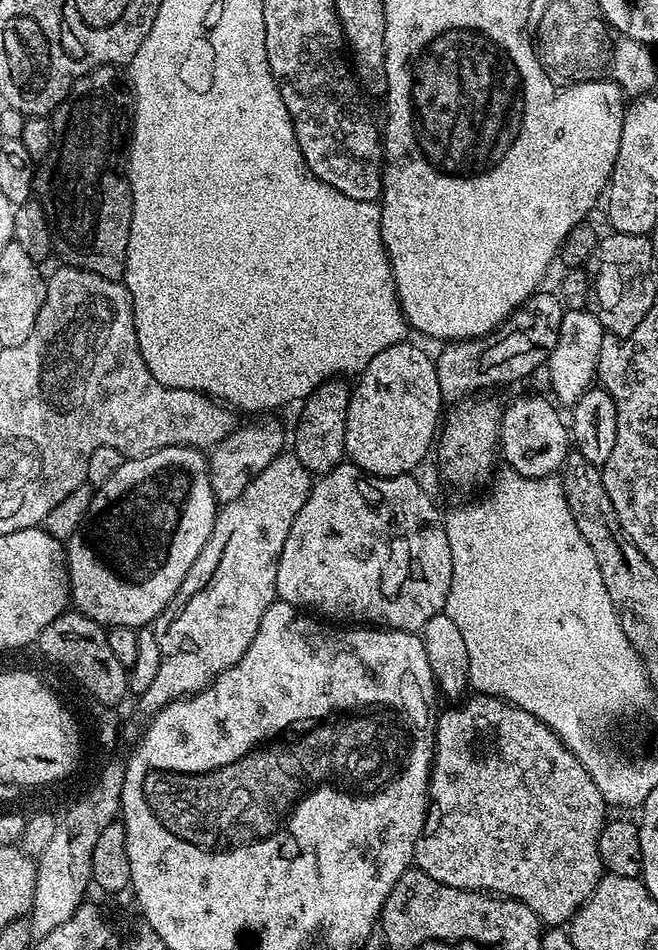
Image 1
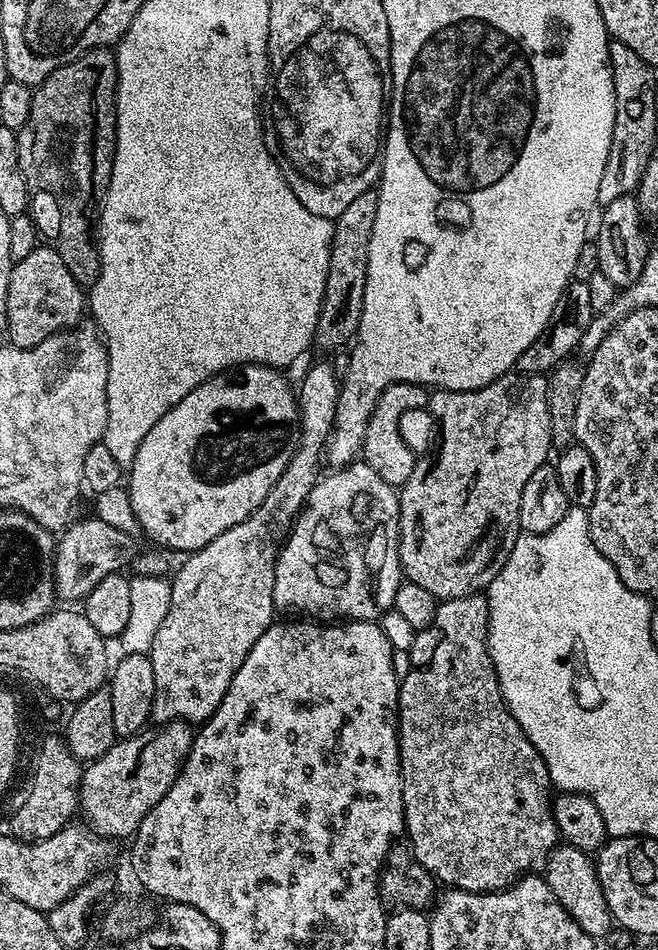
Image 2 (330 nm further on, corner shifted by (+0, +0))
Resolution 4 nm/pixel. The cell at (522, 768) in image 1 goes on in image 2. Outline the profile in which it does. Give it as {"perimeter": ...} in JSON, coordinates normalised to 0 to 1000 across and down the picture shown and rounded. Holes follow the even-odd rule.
{"perimeter":[[[736,625],[684,629],[667,633],[661,637],[663,645],[657,654],[634,664],[628,680],[617,686],[620,708],[612,708],[608,716],[608,748],[605,765],[608,768],[608,820],[614,822],[611,844],[614,845],[614,869],[619,887],[626,891],[626,900],[649,918],[670,932],[682,936],[701,935],[705,939],[760,939],[783,931],[798,920],[815,920],[833,908],[833,901],[848,887],[848,877],[839,844],[842,831],[833,818],[830,802],[818,794],[818,789],[799,777],[793,764],[775,752],[766,742],[760,719],[751,705],[751,697],[742,683],[742,628]]]}

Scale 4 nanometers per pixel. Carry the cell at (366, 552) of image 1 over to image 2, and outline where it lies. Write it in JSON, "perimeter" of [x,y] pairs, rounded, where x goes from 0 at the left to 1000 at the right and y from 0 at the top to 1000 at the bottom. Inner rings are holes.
{"perimeter":[[[536,486],[527,488],[524,493],[514,493],[500,496],[497,499],[488,500],[482,504],[480,511],[476,512],[474,518],[470,520],[468,525],[462,533],[462,538],[456,540],[450,545],[450,551],[444,554],[444,559],[439,560],[436,568],[430,569],[426,583],[419,586],[419,603],[416,604],[416,634],[419,635],[421,641],[427,645],[430,644],[451,644],[451,649],[456,651],[479,651],[486,655],[511,655],[521,651],[524,654],[533,655],[538,653],[562,653],[567,655],[576,654],[582,646],[602,636],[602,622],[608,619],[608,611],[611,612],[611,603],[608,600],[608,524],[603,515],[594,509],[581,507],[581,503],[574,503],[574,499],[568,499],[568,495],[562,495],[562,491],[552,486]]]}

